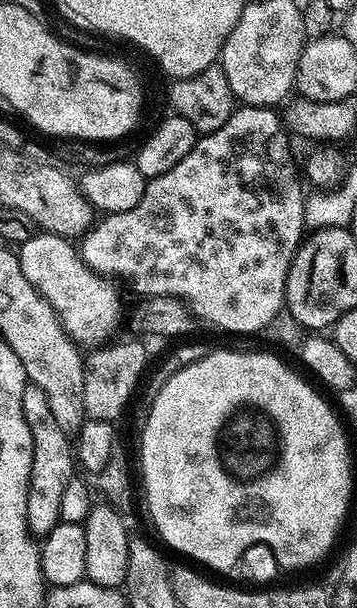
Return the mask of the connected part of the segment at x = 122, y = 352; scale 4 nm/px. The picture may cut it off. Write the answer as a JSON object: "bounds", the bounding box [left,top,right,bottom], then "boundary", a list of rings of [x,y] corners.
{"bounds":[82,339,148,422],"boundary":[[[128,339],[121,345],[105,344],[96,347],[87,354],[84,363],[84,382],[82,383],[82,403],[85,414],[93,421],[119,422],[124,413],[140,376],[144,373],[144,364],[148,361],[148,353],[144,350],[145,342],[140,339]]]}

